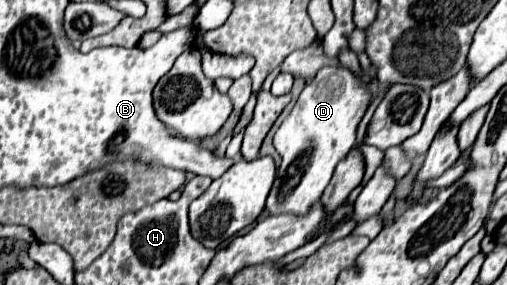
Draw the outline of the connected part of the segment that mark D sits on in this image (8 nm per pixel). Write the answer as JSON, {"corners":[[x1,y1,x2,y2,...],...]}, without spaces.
{"corners":[[323,67,315,75,315,79,305,85,305,89,299,95,299,101,295,103,293,111,287,115,287,119,283,121,283,125,279,127,279,131,275,133,275,139,273,139,275,149,281,155,281,163,279,163,277,177,275,177,273,189,269,193,267,205,265,205,265,209,271,215,279,215,279,213,307,215,309,209,321,199,323,189,327,187,337,163,343,161,343,157,347,157,347,153,355,147,357,125,363,119,365,109,367,109,369,99,371,99,371,95,365,91,365,83,373,77,375,77,373,69,363,71,363,75,357,77,345,67]]}

